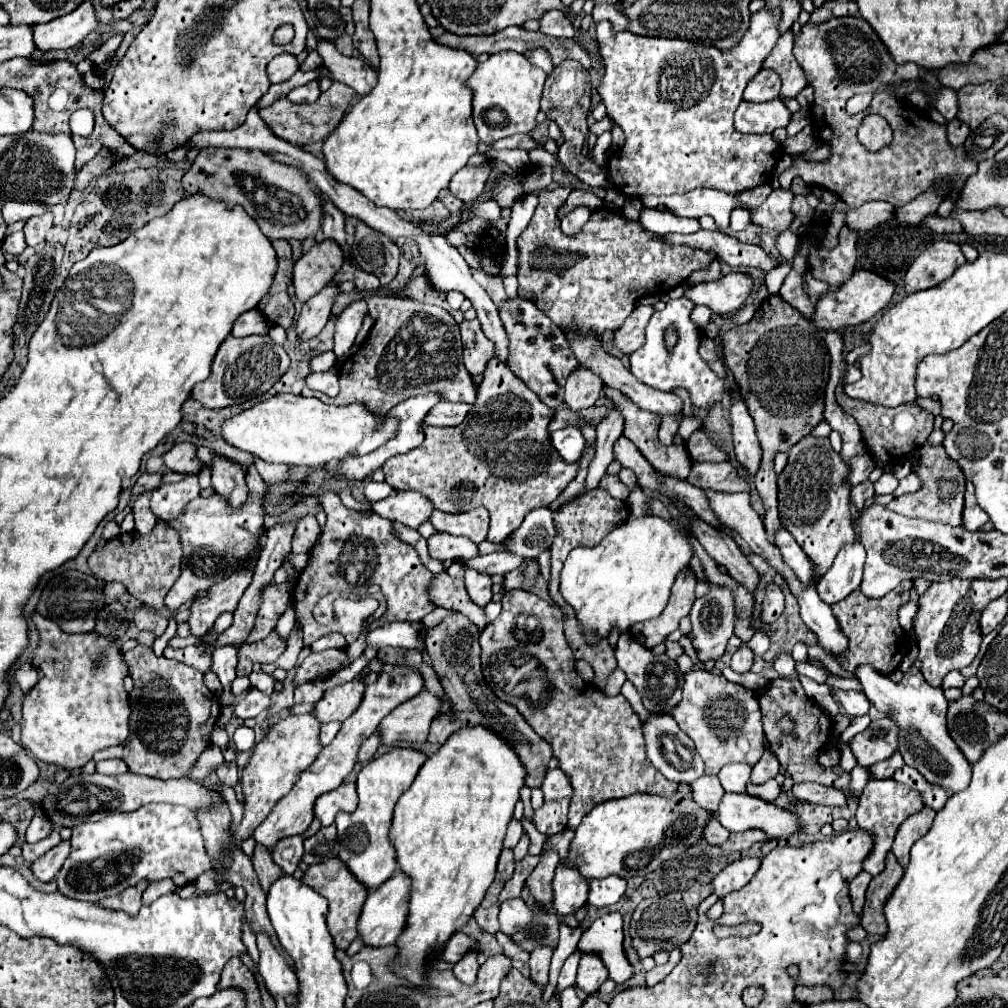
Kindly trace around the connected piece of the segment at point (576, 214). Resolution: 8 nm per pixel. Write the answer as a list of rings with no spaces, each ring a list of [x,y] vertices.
[[[584,207],[572,211],[572,213],[562,221],[562,231],[564,231],[566,235],[576,235],[576,233],[580,233],[580,229],[588,223],[590,215],[592,215],[592,211],[590,211],[590,209],[584,209]]]

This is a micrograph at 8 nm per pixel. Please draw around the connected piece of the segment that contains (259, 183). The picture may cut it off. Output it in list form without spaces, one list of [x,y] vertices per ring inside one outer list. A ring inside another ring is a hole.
[[[202,149],[182,177],[182,187],[188,193],[202,191],[208,197],[242,205],[256,219],[268,239],[308,239],[320,229],[320,197],[322,193],[308,183],[308,177],[298,169],[288,169],[256,149]]]

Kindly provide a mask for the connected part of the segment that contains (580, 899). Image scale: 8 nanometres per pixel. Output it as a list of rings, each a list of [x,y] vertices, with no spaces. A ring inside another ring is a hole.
[[[560,861],[556,867],[556,877],[552,883],[554,889],[554,909],[564,917],[564,923],[576,927],[574,911],[584,907],[588,901],[588,879],[580,877],[580,871],[566,861]]]

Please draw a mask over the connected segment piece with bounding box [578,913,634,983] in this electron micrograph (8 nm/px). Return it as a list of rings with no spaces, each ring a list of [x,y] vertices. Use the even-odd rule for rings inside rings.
[[[608,913],[596,919],[584,933],[578,943],[578,949],[588,953],[596,951],[600,953],[604,965],[608,967],[610,979],[616,983],[624,983],[632,977],[634,969],[626,961],[624,949],[622,949],[622,915],[620,913]]]

